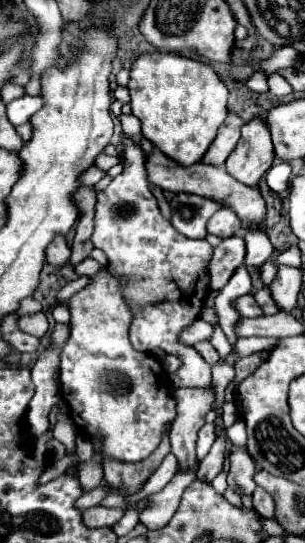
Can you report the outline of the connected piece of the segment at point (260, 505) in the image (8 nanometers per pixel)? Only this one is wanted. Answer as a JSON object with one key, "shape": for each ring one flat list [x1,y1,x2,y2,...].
{"shape":[[260,487,254,489,252,493,254,499,254,509,264,517,264,519,274,519,274,499]]}

